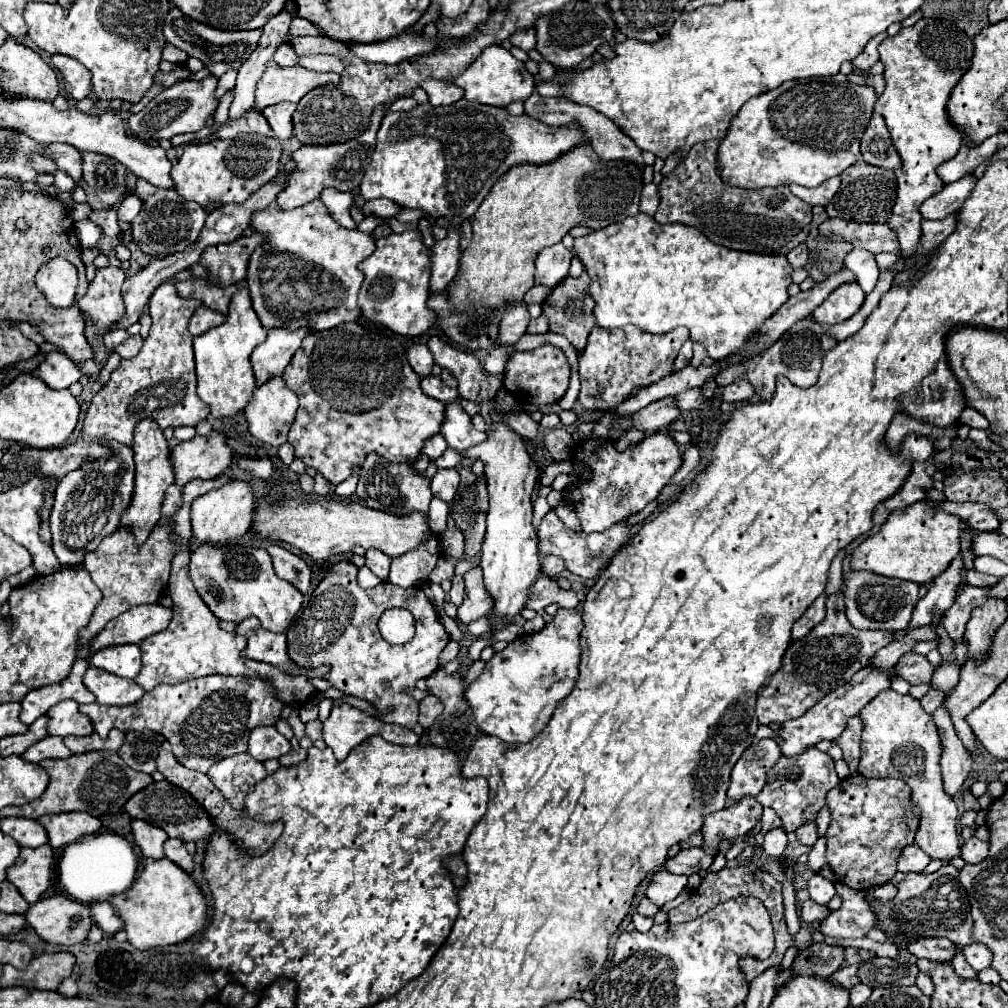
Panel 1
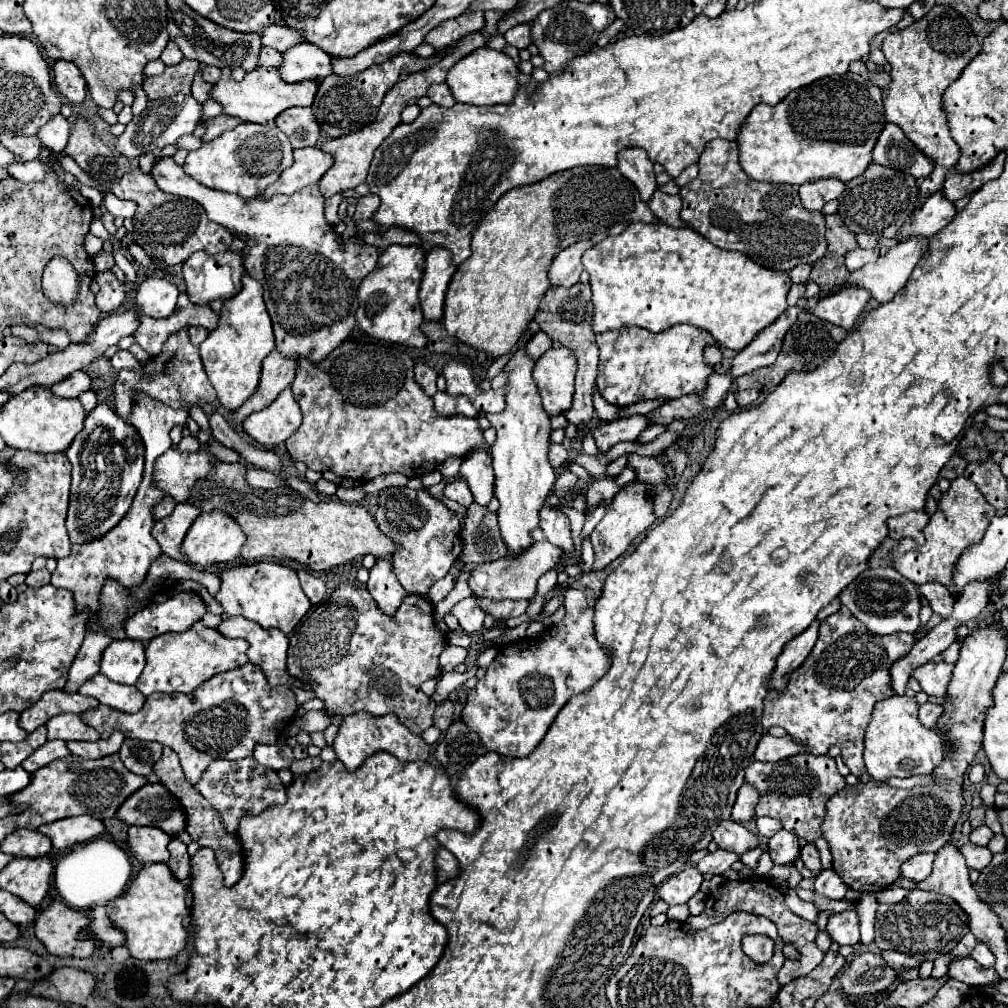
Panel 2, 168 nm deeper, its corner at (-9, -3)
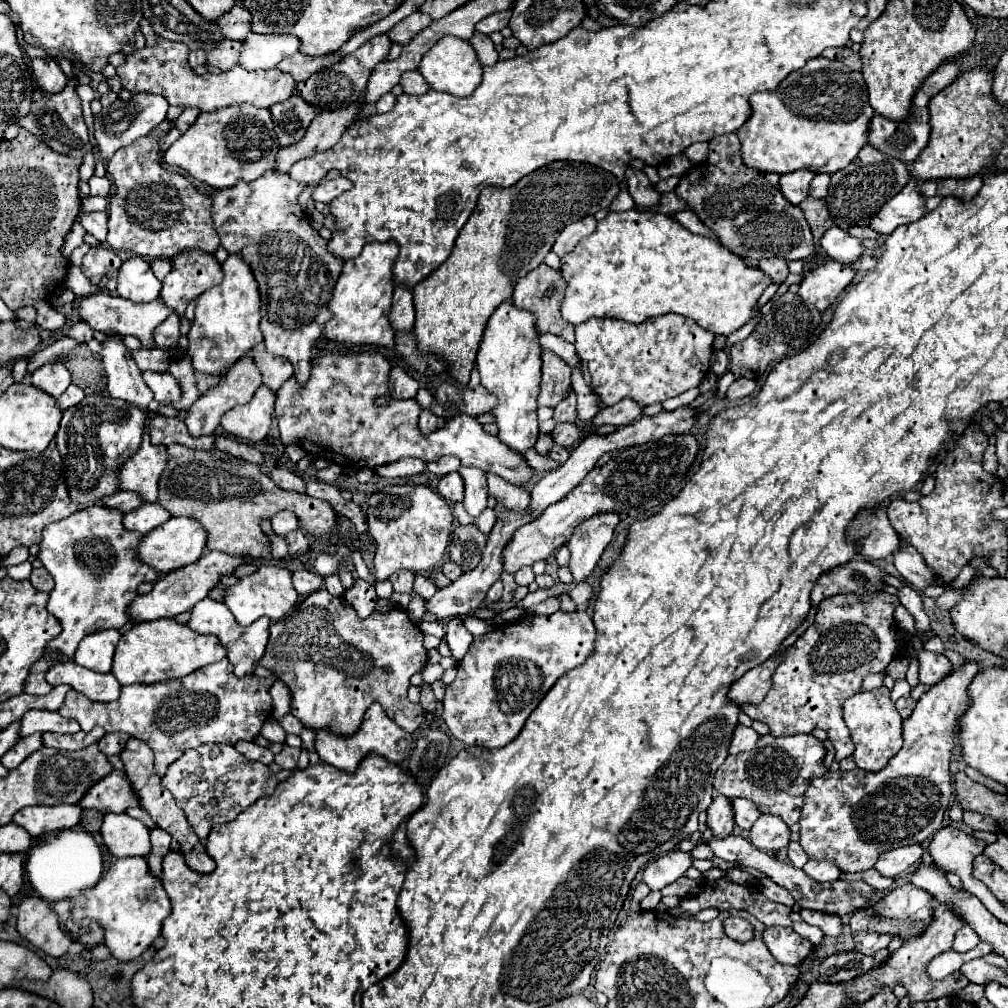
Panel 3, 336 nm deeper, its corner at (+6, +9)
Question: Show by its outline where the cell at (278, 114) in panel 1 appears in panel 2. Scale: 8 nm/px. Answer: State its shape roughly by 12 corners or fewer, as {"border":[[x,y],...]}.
{"border":[[310,107],[276,117],[294,149],[316,145],[320,125]]}

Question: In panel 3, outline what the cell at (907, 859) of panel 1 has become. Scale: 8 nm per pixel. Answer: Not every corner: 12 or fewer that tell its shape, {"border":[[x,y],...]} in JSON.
{"border":[[921,845],[891,849],[875,867],[883,877],[897,877],[923,855]]}

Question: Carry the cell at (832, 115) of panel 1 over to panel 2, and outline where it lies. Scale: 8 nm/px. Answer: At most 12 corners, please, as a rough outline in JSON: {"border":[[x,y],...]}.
{"border":[[850,71],[756,105],[738,135],[756,181],[848,183],[888,121]]}

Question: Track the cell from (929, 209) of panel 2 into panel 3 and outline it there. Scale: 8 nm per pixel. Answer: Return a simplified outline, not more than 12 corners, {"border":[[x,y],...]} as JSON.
{"border":[[915,177],[873,217],[871,229],[891,235],[925,215]]}

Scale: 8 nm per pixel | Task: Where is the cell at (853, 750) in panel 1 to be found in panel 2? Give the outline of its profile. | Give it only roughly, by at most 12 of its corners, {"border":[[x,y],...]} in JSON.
{"border":[[840,607],[818,629],[786,693],[764,699],[780,725],[852,775],[864,733],[892,697],[890,667],[914,635],[876,635]]}

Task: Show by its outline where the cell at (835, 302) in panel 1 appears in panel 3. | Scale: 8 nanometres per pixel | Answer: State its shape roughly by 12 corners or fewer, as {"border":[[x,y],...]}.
{"border":[[827,261],[797,293],[825,311],[853,281],[849,265]]}

